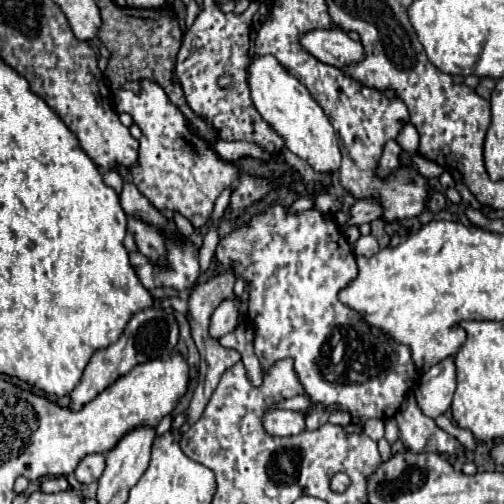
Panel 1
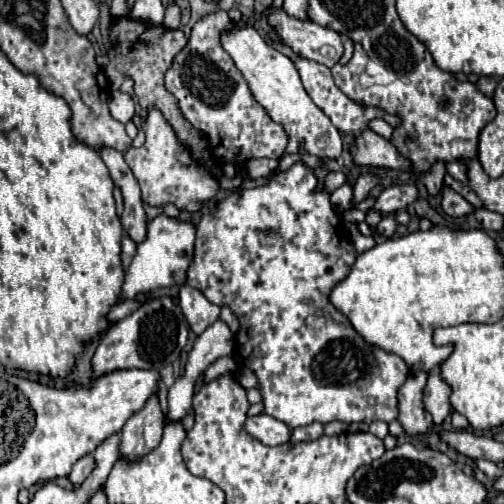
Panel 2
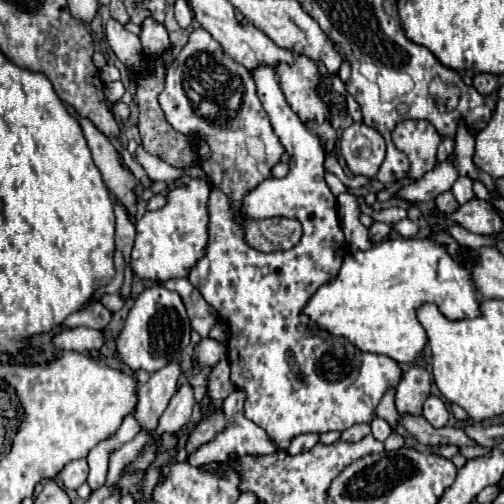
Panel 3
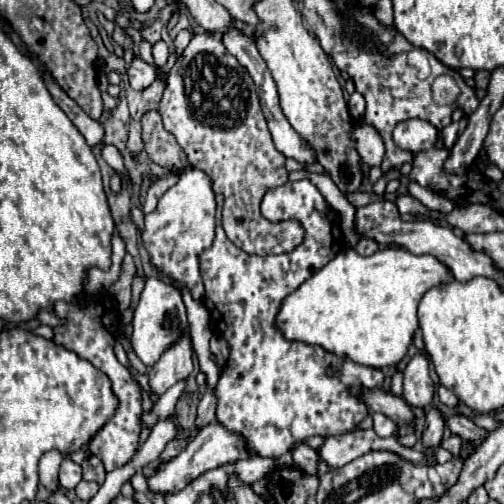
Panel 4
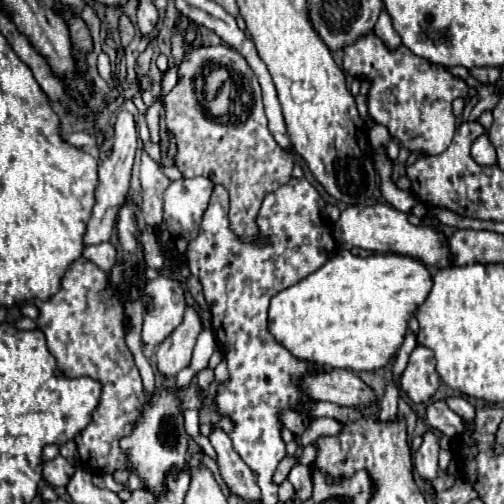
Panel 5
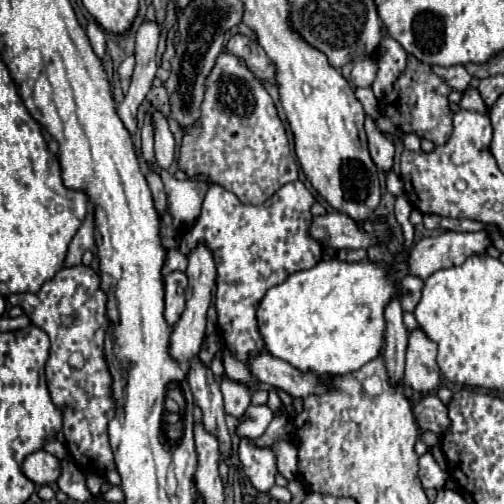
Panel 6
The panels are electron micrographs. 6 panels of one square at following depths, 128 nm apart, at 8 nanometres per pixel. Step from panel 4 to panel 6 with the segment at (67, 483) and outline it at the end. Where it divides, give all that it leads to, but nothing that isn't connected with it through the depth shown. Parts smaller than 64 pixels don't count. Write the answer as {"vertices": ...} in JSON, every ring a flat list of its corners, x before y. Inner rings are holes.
{"vertices":[[38,450,24,460,24,474,38,486,56,482,60,476,60,460,44,450]]}

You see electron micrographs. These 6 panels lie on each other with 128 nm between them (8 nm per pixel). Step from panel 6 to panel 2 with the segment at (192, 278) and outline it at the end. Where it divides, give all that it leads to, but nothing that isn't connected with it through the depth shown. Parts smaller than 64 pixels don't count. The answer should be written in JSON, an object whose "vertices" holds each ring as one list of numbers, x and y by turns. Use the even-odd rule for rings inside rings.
{"vertices":[[152,396,146,406,136,412,120,434,120,456,128,456,134,460,136,456,146,456,160,444,164,430,164,416,158,406,158,396]]}

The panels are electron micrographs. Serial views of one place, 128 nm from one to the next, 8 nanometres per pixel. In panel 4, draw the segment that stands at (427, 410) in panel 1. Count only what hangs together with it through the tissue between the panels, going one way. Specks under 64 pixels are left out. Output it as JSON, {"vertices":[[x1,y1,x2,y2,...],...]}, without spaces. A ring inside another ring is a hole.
{"vertices":[[430,408,426,412,426,430,424,430,424,436,422,436,422,442,428,450,434,450,434,448,440,446,444,426,446,426,446,422,442,418,442,412,438,408]]}

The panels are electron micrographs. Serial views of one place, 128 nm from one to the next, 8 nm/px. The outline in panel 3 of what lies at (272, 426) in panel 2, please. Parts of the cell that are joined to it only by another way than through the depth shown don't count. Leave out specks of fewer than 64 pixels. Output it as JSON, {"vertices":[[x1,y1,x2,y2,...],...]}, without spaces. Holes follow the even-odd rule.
{"vertices":[[234,390,228,400,224,400,224,414,226,414,226,430,222,434,218,434,210,444,200,446,194,454,188,456,188,462,192,466,202,466,208,462,222,462,226,460,230,454,272,454,276,452,276,444,272,442,272,438,264,432,264,428,260,428,258,424,254,424,252,420,248,420,244,416,244,390]]}

